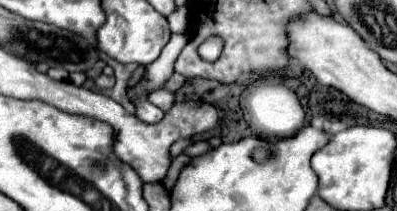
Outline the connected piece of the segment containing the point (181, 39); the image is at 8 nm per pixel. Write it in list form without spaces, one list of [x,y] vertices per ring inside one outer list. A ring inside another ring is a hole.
[[[173,35],[169,39],[169,43],[165,45],[165,49],[161,51],[159,59],[153,61],[151,65],[147,65],[147,81],[141,81],[133,89],[129,89],[129,97],[133,99],[137,89],[145,89],[147,93],[159,89],[173,75],[173,63],[177,61],[177,57],[179,57],[179,53],[181,53],[181,49],[185,45],[187,45],[187,37],[185,35]]]

